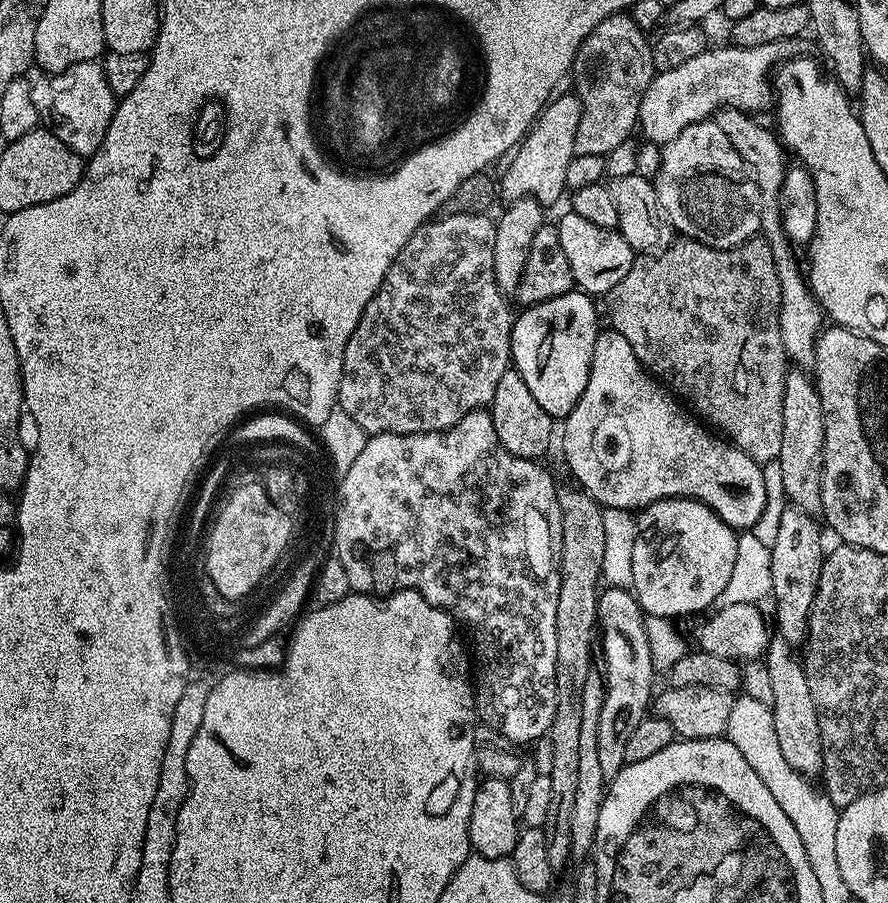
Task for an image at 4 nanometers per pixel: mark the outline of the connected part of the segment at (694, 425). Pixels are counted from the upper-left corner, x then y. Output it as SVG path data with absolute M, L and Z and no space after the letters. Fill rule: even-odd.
M611 326L605 327L605 332L604 329L597 331L586 390L582 398L578 398L574 410L570 410L570 414L562 420L564 460L577 480L573 481L604 508L635 513L659 500L685 496L710 506L710 510L714 510L714 514L718 514L718 518L722 518L722 522L733 530L751 530L766 506L763 467L735 444L713 434L699 419L691 420L680 407L681 401L646 371L622 334L615 332Z

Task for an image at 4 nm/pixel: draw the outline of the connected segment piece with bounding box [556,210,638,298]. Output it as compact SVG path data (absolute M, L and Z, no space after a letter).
M571 210L558 220L556 229L558 238L562 241L562 250L566 253L566 259L570 261L570 272L576 279L575 287L579 291L587 292L593 298L603 297L612 292L626 274L630 274L632 264L638 259L638 254L622 238L618 230L594 226L594 222L586 222L578 213Z

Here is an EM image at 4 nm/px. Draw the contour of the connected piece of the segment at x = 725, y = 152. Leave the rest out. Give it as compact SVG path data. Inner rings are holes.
M709 118L686 126L686 130L682 130L682 134L678 134L678 138L674 138L669 144L661 147L660 153L662 154L662 162L660 163L660 172L654 177L656 186L656 193L658 194L658 202L660 203L661 213L666 217L669 225L681 237L689 240L697 240L711 248L733 248L742 242L749 240L751 236L757 235L762 228L762 197L760 194L760 187L756 181L755 176L748 171L748 164L740 157L738 150L734 150L734 146L730 146L730 138L726 138L726 134L722 134L722 130L718 130L715 119Z

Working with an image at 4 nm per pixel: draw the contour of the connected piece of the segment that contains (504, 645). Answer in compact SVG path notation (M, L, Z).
M477 410L466 414L466 418L462 418L454 426L450 426L445 432L415 432L414 434L394 434L387 432L386 434L378 434L377 436L369 435L362 449L362 454L358 455L354 464L342 475L339 481L338 499L335 501L335 535L334 535L334 555L342 562L342 567L346 569L346 574L350 578L350 586L352 592L363 594L373 598L383 598L393 592L402 592L411 590L420 592L422 598L426 598L426 602L430 602L435 608L440 608L448 613L461 629L468 631L466 635L467 643L470 645L470 656L474 661L474 680L476 693L476 714L479 723L486 728L498 730L498 734L502 734L506 738L510 738L510 742L514 742L518 746L535 745L537 740L547 736L554 722L554 706L556 705L556 687L554 686L554 670L556 669L556 659L558 658L558 634L556 633L556 623L558 622L558 590L560 589L560 555L562 554L562 514L558 510L558 484L552 481L552 476L543 468L543 463L534 460L523 460L514 454L510 454L510 450L506 450L506 446L502 446L502 442L498 442L498 430L494 430L494 422L492 421L492 413L488 410Z

